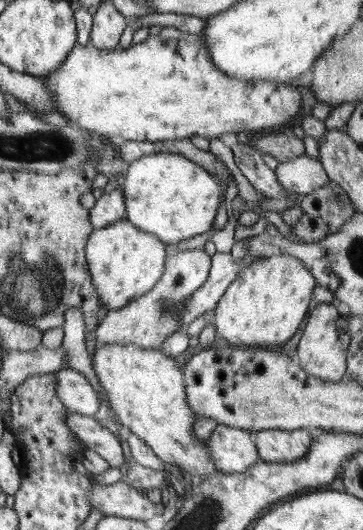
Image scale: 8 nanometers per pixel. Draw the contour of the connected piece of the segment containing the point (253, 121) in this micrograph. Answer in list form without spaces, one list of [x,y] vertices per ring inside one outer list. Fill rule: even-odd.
[[[202,33],[168,41],[162,36],[152,35],[126,50],[99,50],[94,45],[75,45],[61,67],[42,79],[47,81],[47,88],[51,91],[53,109],[66,115],[68,123],[76,122],[102,139],[119,142],[165,142],[196,135],[212,140],[225,133],[272,132],[286,127],[302,111],[302,96],[297,86],[286,82],[239,80],[218,69]]]

